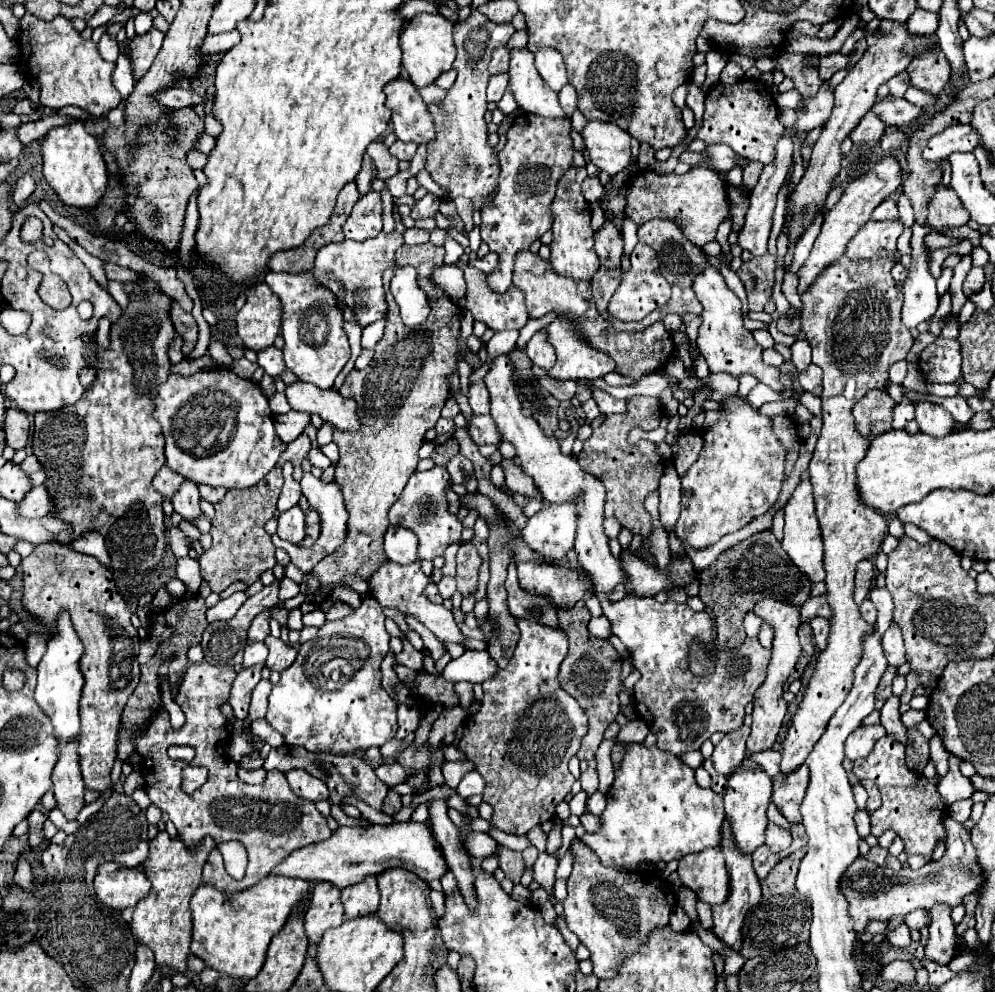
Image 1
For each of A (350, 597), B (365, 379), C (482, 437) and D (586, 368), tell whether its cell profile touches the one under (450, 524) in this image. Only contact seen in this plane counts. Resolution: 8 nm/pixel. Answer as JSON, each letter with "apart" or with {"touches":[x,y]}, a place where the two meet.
{"A":"apart","B":{"touches":[398,497]},"C":"apart","D":"apart"}

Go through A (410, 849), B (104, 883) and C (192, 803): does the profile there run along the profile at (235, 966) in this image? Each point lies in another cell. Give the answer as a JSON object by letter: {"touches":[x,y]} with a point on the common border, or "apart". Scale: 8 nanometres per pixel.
{"A":{"touches":[292,877]},"B":"apart","C":{"touches":[236,891]}}

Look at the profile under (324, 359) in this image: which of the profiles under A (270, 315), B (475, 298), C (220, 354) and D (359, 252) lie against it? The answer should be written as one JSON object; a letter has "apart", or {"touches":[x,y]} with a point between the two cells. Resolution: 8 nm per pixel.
{"A":{"touches":[279,303]},"B":"apart","C":"apart","D":{"touches":[326,285]}}

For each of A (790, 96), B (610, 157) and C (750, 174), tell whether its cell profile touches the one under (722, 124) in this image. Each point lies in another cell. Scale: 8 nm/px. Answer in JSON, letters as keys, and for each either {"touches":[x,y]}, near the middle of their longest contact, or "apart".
{"A":{"touches":[775,103]},"B":"apart","C":{"touches":[757,161]}}

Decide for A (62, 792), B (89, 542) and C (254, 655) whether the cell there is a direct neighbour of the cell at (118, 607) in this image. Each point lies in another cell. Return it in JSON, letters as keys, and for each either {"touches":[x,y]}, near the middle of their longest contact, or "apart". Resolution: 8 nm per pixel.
{"A":{"touches":[79,766]},"B":{"touches":[89,555]},"C":"apart"}

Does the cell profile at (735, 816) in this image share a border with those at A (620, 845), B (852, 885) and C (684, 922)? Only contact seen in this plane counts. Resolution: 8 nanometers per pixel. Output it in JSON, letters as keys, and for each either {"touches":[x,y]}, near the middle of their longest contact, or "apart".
{"A":{"touches":[723,807]},"B":"apart","C":"apart"}

